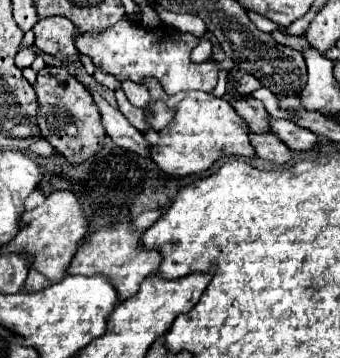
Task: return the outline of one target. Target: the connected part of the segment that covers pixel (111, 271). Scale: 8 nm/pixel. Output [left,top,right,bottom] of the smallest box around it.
[67,222,161,302]

